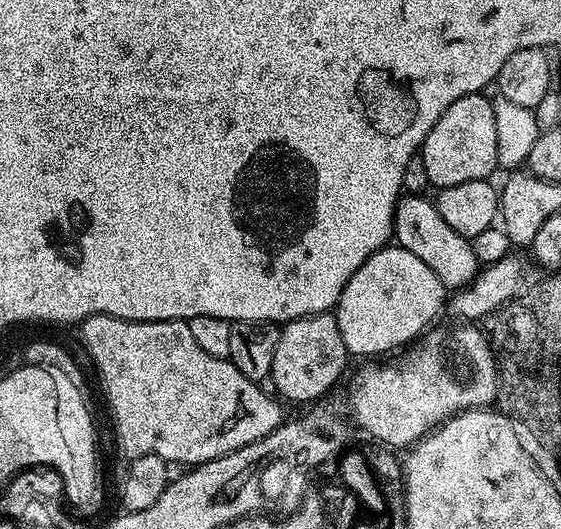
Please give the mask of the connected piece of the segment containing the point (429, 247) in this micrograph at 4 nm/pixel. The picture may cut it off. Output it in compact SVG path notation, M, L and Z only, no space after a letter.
M405 194L397 202L396 216L392 218L395 242L424 261L440 278L445 288L467 287L478 272L473 244L464 236L454 233L454 229L450 229L450 225L442 221L442 213L438 213L436 204L431 198L423 199L420 195L407 195Z

